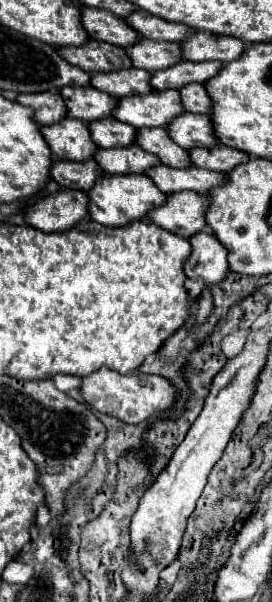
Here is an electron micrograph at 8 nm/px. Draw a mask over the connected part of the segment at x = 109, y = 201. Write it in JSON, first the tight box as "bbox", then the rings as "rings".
{"bbox":[88,174,166,228],"rings":[[[124,174],[124,176],[106,176],[96,182],[96,186],[88,192],[90,196],[90,216],[92,220],[108,226],[108,228],[118,228],[118,226],[128,226],[136,220],[144,220],[148,212],[152,212],[156,206],[164,206],[166,194],[146,176],[146,174]]]}

